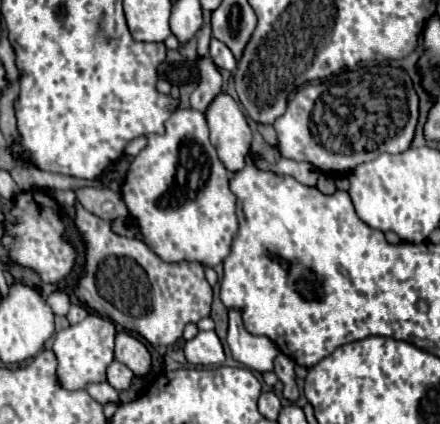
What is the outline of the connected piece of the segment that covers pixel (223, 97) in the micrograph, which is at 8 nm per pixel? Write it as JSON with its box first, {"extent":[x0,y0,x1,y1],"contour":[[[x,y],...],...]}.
{"extent":[205,92,251,172],"contour":[[[223,92],[215,102],[211,102],[211,106],[207,106],[205,118],[211,130],[211,142],[225,168],[229,172],[243,168],[251,146],[251,128],[241,106]]]}

